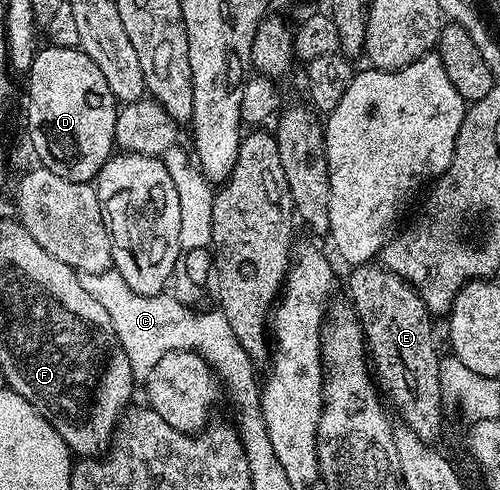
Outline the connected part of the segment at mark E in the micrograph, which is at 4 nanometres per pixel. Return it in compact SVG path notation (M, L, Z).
M358 265L348 272L349 297L353 300L354 309L352 312L365 330L367 349L375 364L380 388L389 392L390 403L405 420L402 421L404 428L415 431L419 439L437 443L441 437L441 428L445 425L445 417L441 414L442 358L439 356L439 348L431 343L434 318L416 289L384 265Z

